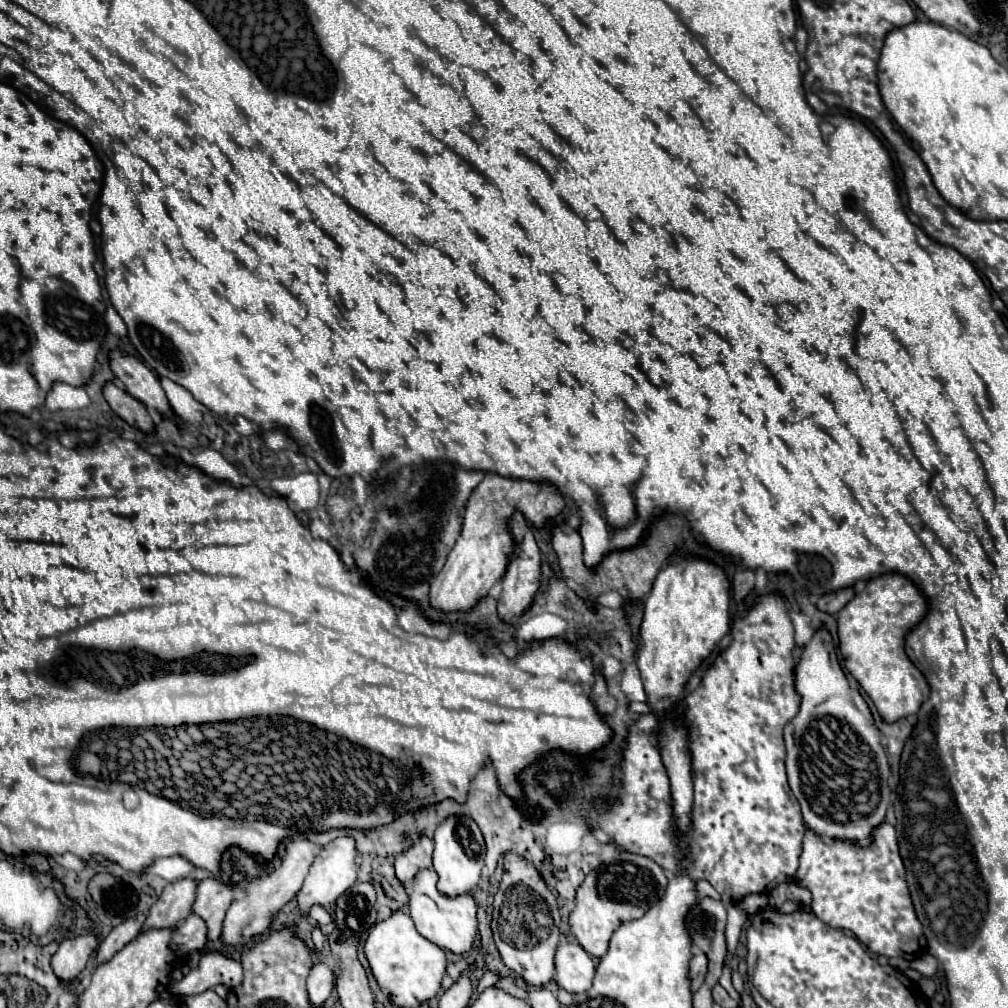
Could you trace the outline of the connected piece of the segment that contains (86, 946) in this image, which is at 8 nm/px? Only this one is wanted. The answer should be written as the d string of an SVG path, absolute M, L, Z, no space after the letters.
M92 934L66 938L60 942L56 954L52 956L52 970L62 982L74 980L84 968L90 954L96 950L98 940Z

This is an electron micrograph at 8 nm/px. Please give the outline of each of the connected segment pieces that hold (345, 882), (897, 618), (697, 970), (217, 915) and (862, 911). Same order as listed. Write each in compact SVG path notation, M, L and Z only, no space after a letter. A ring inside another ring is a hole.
M336 838L314 858L310 872L296 896L296 908L300 916L308 916L312 906L332 906L354 882L356 882L356 850L352 838Z
M898 572L870 578L866 586L838 612L838 638L846 670L874 700L886 722L916 714L930 696L924 674L910 662L904 650L906 634L928 614L928 600L916 584Z
M694 954L692 960L690 960L690 988L692 992L696 992L702 982L704 982L704 974L706 974L706 956L704 954ZM700 974L702 974L702 980L700 980Z
M202 880L196 890L196 900L192 912L200 916L208 926L208 942L220 938L222 922L226 918L226 910L232 904L232 888L218 880Z
M884 822L874 834L876 840L870 848L858 848L842 840L824 840L808 830L796 880L812 892L812 912L822 918L822 922L854 932L868 950L886 958L900 956L902 952L914 954L920 950L922 924L916 918L906 886L906 870L898 852L896 830Z

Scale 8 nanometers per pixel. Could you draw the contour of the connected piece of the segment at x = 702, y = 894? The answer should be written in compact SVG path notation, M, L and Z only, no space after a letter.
M698 880L694 886L696 886L696 892L698 892L698 898L706 898L706 896L710 896L710 898L718 900L718 892L716 892L706 880Z

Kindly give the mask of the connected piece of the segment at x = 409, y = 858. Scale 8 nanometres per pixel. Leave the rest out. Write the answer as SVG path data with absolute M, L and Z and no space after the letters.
M420 836L408 852L404 852L396 858L396 878L404 886L408 886L408 882L414 882L414 878L420 870L432 866L432 862L430 862L432 848L434 848L434 842L426 836Z

